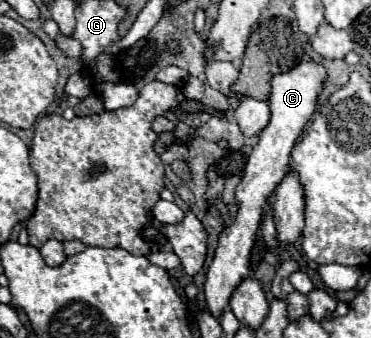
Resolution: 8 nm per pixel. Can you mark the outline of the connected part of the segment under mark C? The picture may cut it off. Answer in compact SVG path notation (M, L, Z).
M300 62L292 70L284 74L276 74L272 78L272 92L268 98L270 104L270 122L268 126L260 132L258 144L254 146L252 154L248 156L244 176L240 184L236 186L236 204L238 212L234 216L234 222L222 230L218 238L218 248L212 258L212 264L206 274L206 304L212 312L212 316L220 318L222 310L228 306L228 300L236 286L250 276L250 252L256 240L258 226L262 222L264 206L268 202L268 196L274 192L274 188L284 180L288 172L288 160L290 152L306 126L306 122L312 118L318 102L318 94L322 92L322 84L326 78L326 68L316 62Z

